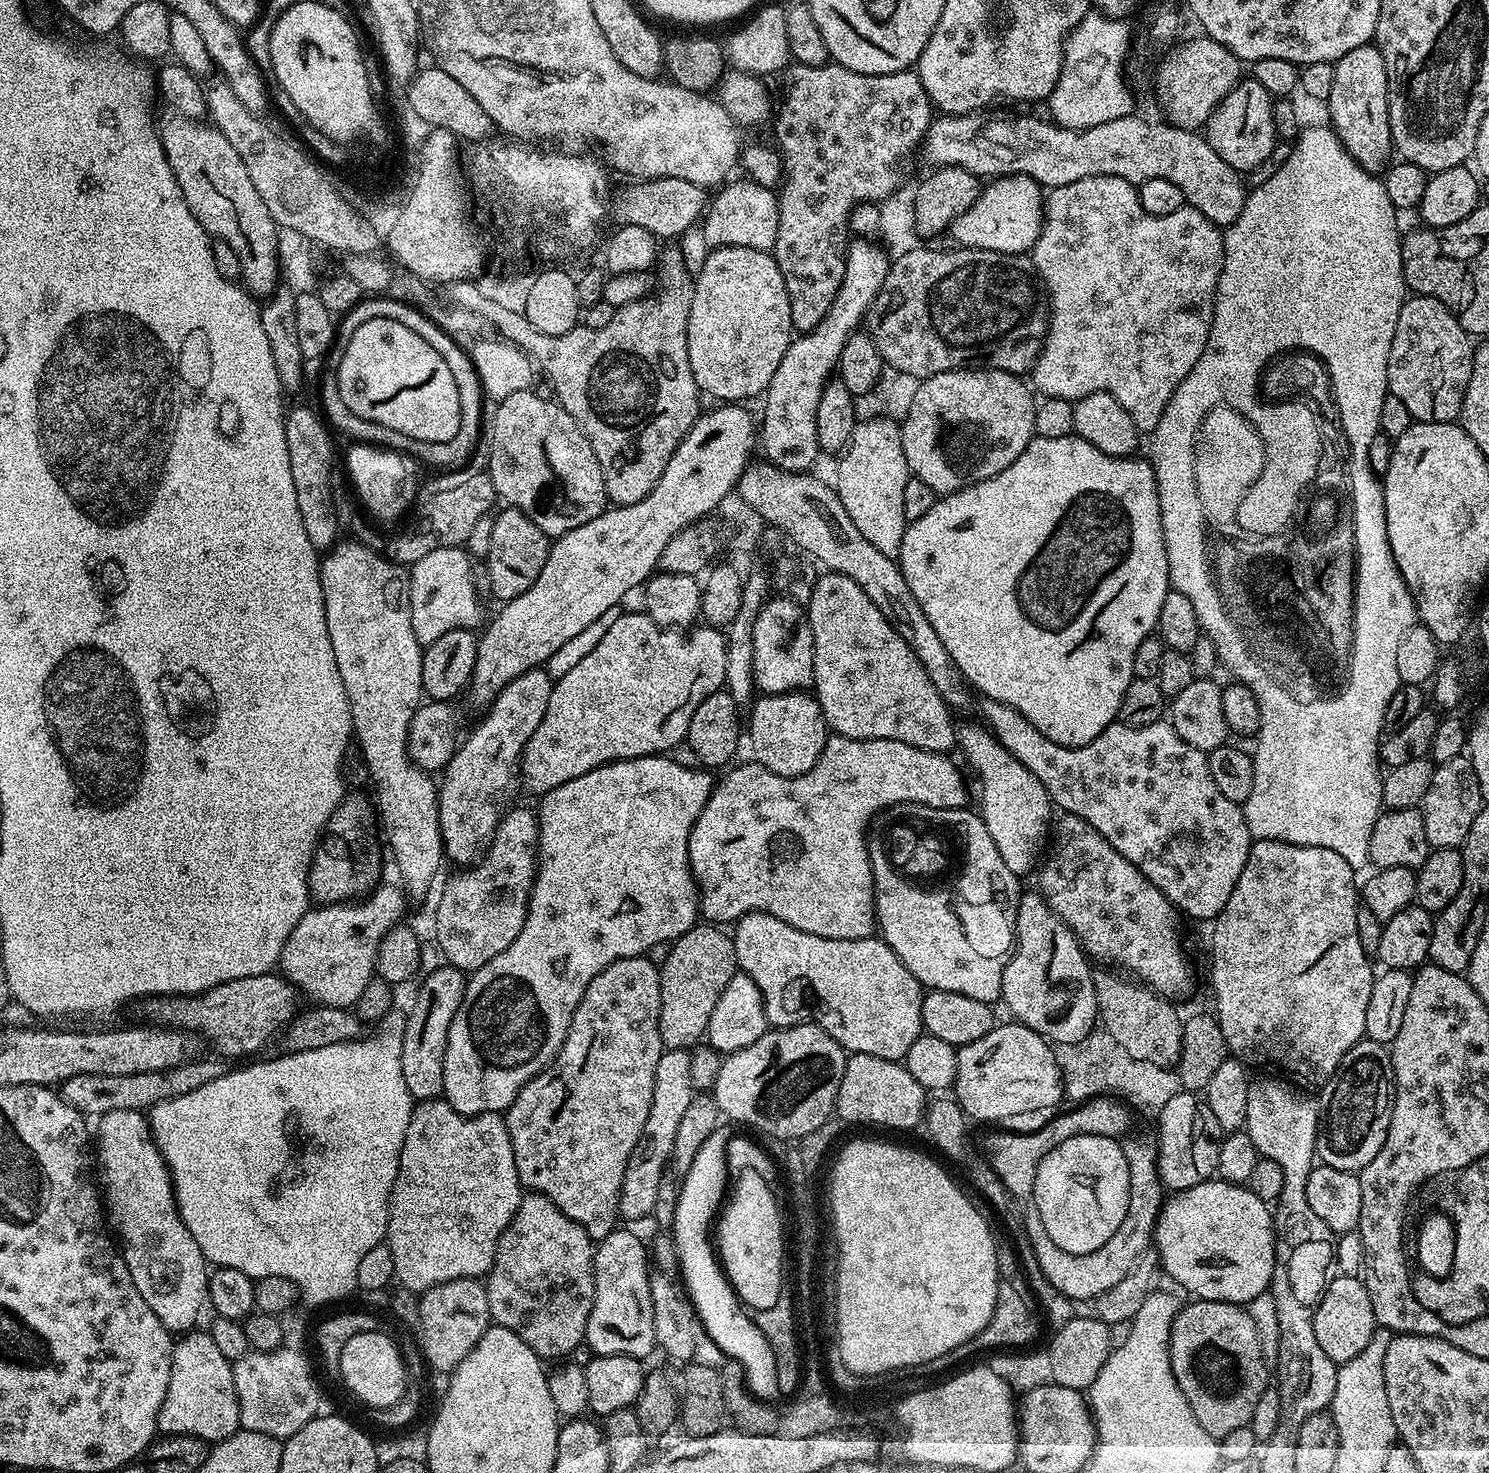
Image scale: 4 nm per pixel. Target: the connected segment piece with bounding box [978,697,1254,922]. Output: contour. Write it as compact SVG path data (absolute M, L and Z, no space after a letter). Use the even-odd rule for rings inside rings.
M981 697L978 712L1010 755L1018 758L1018 762L1022 762L1022 766L1046 786L1048 796L1061 813L1090 822L1090 826L1094 826L1094 830L1098 830L1098 834L1102 834L1102 838L1106 838L1126 862L1138 866L1144 877L1162 890L1177 912L1196 920L1215 921L1234 891L1234 882L1238 882L1238 874L1242 874L1242 866L1246 866L1254 841L1246 826L1243 807L1223 796L1210 775L1208 753L1190 746L1168 722L1150 726L1113 722L1098 734L1098 738L1094 738L1094 742L1071 748L1050 742L1038 726L1031 724L1009 704Z

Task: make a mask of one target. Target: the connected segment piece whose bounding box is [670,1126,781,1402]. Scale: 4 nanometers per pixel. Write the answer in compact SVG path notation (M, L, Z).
M716 1128L714 1134L710 1134L710 1138L702 1142L702 1150L694 1154L694 1162L679 1185L677 1210L670 1236L676 1243L680 1275L683 1277L687 1298L700 1316L710 1338L726 1356L734 1358L742 1366L748 1389L759 1400L776 1402L781 1399L781 1394L778 1390L778 1372L774 1370L774 1350L770 1350L770 1342L766 1342L762 1330L758 1330L758 1326L733 1292L710 1239L714 1217L725 1199L726 1189L730 1184L727 1170L727 1142L730 1132L726 1128Z

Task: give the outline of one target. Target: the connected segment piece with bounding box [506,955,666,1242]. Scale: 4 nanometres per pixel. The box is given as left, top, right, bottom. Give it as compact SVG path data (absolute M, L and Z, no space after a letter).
M647 955L622 958L602 974L598 974L586 986L582 998L572 1015L570 1030L560 1047L560 1053L551 1064L547 1064L537 1076L530 1078L522 1090L514 1098L514 1102L506 1109L506 1123L510 1134L510 1146L514 1150L516 1173L521 1185L533 1193L545 1196L566 1218L573 1220L585 1231L592 1242L599 1242L610 1235L618 1224L620 1209L620 1190L622 1178L626 1174L626 1162L630 1162L630 1154L634 1146L638 1146L638 1138L642 1138L642 1126L646 1126L646 1114L650 1114L650 1102L654 1098L654 1070L658 1070L658 1058L666 1051L660 1037L660 1007L662 994L660 993L660 970L652 964Z

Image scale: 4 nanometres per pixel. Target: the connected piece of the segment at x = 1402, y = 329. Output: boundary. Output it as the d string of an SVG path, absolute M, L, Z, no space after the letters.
M1409 295L1398 314L1394 342L1390 342L1388 391L1405 404L1406 410L1410 410L1413 421L1421 424L1451 424L1459 421L1462 402L1466 398L1466 386L1470 382L1473 351L1473 337L1469 336L1468 331L1460 325L1456 313L1429 296Z

